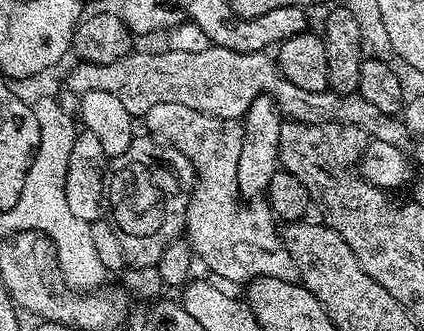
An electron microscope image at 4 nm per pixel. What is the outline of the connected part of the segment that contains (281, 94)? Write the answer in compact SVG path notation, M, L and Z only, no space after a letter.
M214 43L200 52L175 51L168 47L162 51L132 51L126 57L104 65L79 61L75 66L70 66L66 74L66 88L76 95L89 91L109 91L109 95L117 95L117 99L121 99L125 111L129 111L135 119L146 118L149 107L157 107L157 103L181 103L181 107L193 107L193 111L201 111L223 121L239 121L247 116L253 99L266 95L273 99L286 120L349 123L353 127L361 127L370 140L406 146L407 129L399 122L398 116L377 111L373 103L358 93L335 93L329 88L325 91L305 91L285 79L279 72L278 64L272 58L270 61L266 52L229 51L227 46Z

